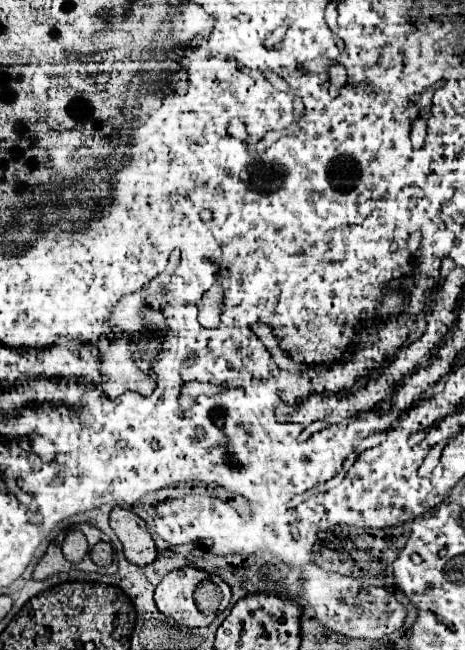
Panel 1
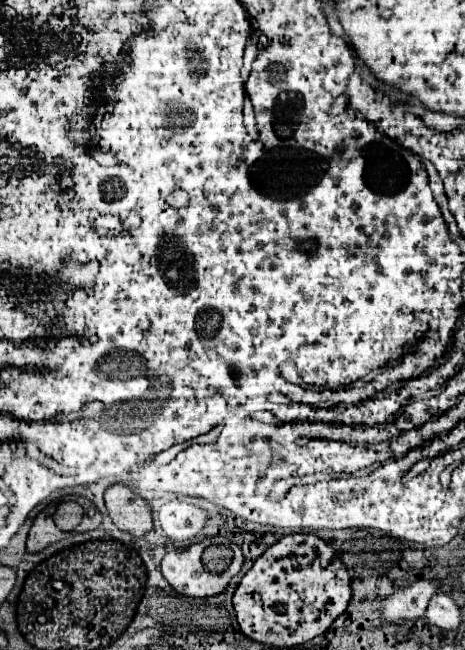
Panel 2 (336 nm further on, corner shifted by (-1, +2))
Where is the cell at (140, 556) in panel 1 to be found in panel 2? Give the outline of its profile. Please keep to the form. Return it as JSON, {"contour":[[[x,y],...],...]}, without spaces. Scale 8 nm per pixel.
{"contour":[[[112,484],[104,492],[106,508],[114,524],[134,536],[144,536],[152,530],[152,510],[150,504],[134,494],[124,484]]]}

